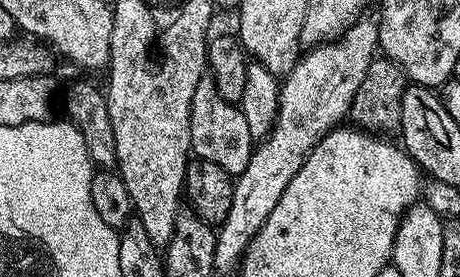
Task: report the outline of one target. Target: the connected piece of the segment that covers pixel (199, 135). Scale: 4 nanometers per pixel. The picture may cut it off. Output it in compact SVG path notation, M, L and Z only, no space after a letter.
M210 77L200 79L197 89L193 89L189 129L194 158L213 161L213 165L221 165L221 169L233 177L245 173L253 150L249 121L245 121L245 113L238 105L225 101L225 97L217 93L215 81Z

